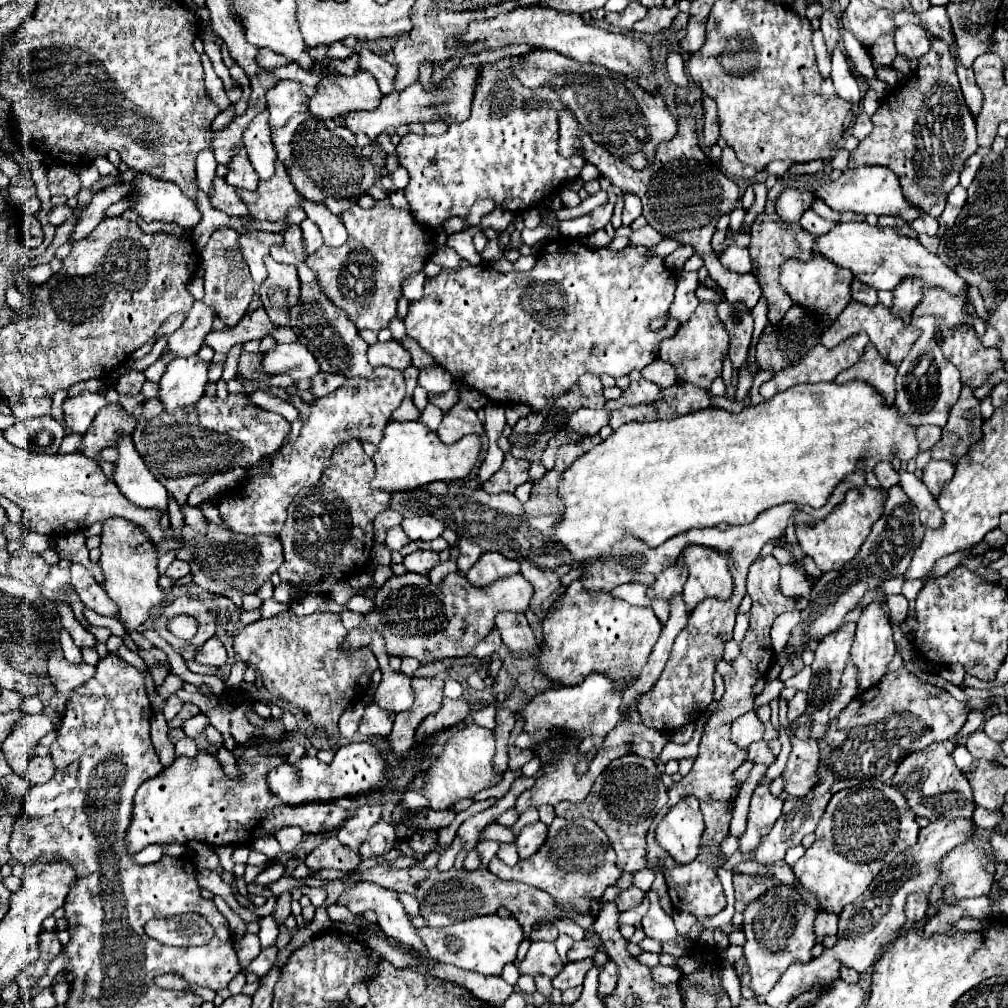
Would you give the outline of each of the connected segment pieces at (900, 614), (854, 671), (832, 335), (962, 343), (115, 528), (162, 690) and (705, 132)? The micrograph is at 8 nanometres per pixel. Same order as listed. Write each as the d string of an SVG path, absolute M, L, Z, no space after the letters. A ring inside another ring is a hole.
M902 594L896 596L888 596L886 598L886 606L890 610L890 622L892 628L902 628L902 624L908 618L908 600Z
M848 660L844 674L842 674L842 682L840 688L832 700L832 708L830 708L830 718L836 718L840 714L840 710L858 694L858 668L856 664L852 664L852 660Z
M852 300L852 302L842 310L842 314L836 318L836 322L824 332L822 344L824 344L826 348L832 348L832 346L842 344L844 338L850 338L850 336L860 334L860 332L866 332L866 334L870 336L870 342L878 348L880 356L884 356L884 360L888 360L888 362L894 364L894 366L900 366L900 360L904 360L904 356L908 356L912 344L914 344L914 342L918 340L918 336L920 336L920 330L918 330L918 328L914 328L914 326L906 324L904 320L892 316L886 306L882 306L882 304L866 306L866 304L860 304L860 302L854 302L854 300Z
M958 326L944 334L940 348L944 356L960 370L962 382L972 388L978 388L992 372L1004 368L1000 352L996 348L984 348L974 328L968 326Z
M108 518L104 522L100 550L102 550L100 568L104 570L104 590L108 598L118 606L118 614L124 628L128 632L134 632L150 618L150 612L158 610L164 602L164 590L158 586L156 550L144 536L144 530L124 518Z
M170 674L164 682L162 682L162 686L158 686L156 690L158 690L158 694L162 696L162 698L168 698L170 694L174 694L178 688L182 688L182 684L184 684L184 680L178 676L178 674Z
M702 96L702 110L704 110L704 128L702 128L702 146L710 148L718 142L720 130L718 130L718 114L716 114L716 102L712 102L708 96Z

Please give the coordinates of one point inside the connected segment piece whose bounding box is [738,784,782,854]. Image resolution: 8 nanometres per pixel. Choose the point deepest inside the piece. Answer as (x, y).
(764, 808)

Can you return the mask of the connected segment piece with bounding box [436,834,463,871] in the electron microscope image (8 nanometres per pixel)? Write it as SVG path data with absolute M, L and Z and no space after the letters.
M456 834L450 848L440 855L440 859L436 868L440 871L450 870L453 867L456 855L461 851L462 846L463 842Z

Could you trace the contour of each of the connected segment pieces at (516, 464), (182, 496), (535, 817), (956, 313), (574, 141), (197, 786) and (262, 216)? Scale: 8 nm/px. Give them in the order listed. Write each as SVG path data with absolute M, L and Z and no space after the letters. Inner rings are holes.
M510 452L504 456L502 468L482 484L482 488L489 494L498 494L501 492L514 493L516 486L528 482L528 460L516 460Z
M204 394L194 406L188 406L188 408L178 410L174 414L162 412L150 422L138 422L138 428L134 430L132 440L134 440L138 454L142 456L144 464L148 466L148 470L154 472L154 476L164 484L164 488L176 498L176 502L180 506L184 506L188 494L196 486L200 486L206 478L220 474L220 472L234 470L236 466L252 466L264 454L278 452L282 442L284 442L284 436L288 432L290 432L290 424L280 414L272 414L272 412L256 408L248 396L230 394L226 400L220 400L220 398L210 398ZM202 466L226 466L226 468L220 472L206 472L206 468L202 468Z
M529 808L523 814L521 814L517 820L517 822L511 827L514 830L514 834L516 834L516 838L520 833L520 830L528 825L536 823L540 820L537 809Z
M924 288L924 300L916 306L914 312L922 312L924 316L942 318L946 320L946 326L958 326L964 322L966 312L964 304L968 302L966 290L958 296L948 296L948 292L940 288Z
M686 108L680 112L680 118L678 118L678 134L668 144L658 146L656 162L652 166L646 166L644 170L634 170L622 164L606 148L596 144L586 132L580 132L578 122L570 110L560 112L558 118L560 118L560 154L562 156L570 156L576 146L582 146L586 160L598 166L602 176L610 178L612 184L618 186L622 192L632 192L642 200L642 214L654 230L658 230L666 238L674 238L680 244L690 244L694 248L694 252L704 260L704 266L710 270L710 276L722 286L728 302L742 300L746 306L754 308L754 304L758 302L762 294L762 288L756 276L752 272L748 274L726 272L726 268L720 264L718 256L714 254L710 246L712 234L716 232L716 222L720 220L720 216L730 214L736 208L740 200L740 188L734 180L724 176L700 150L696 134L694 134L696 124L694 124L694 118L690 118Z
M198 750L194 758L176 756L172 766L146 780L136 792L132 826L126 836L130 852L136 854L148 844L186 844L190 840L208 846L252 844L256 838L270 836L286 826L298 826L306 834L326 834L348 820L350 810L334 802L328 806L284 806L266 782L266 774L282 762L282 754L260 756L258 760L240 758L236 760L240 778L234 780L226 776L216 754Z
M276 160L276 174L258 184L256 192L238 190L242 200L248 204L250 218L252 220L270 220L270 222L282 222L286 224L286 214L290 208L300 206L302 196L292 188L292 182L288 180L288 174L284 172L284 164Z

